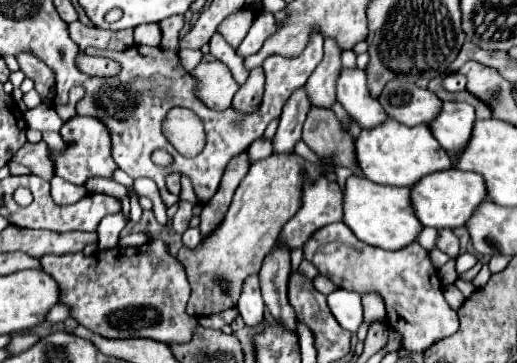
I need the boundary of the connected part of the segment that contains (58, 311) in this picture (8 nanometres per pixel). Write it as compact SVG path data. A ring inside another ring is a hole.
M55 304L55 308L51 308L51 312L47 314L49 322L63 322L65 318L69 318L71 308L67 304Z

